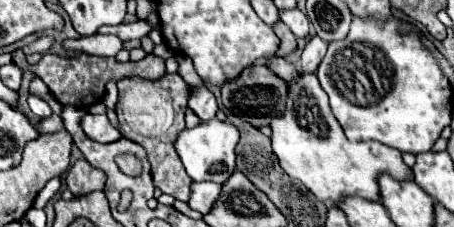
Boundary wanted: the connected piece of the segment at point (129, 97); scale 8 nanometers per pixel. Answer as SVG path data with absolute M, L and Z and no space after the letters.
M166 75L160 81L146 81L128 77L118 81L120 101L116 105L116 113L120 119L122 135L142 145L148 153L148 161L152 165L152 179L162 193L172 195L174 199L188 201L192 195L192 179L184 173L184 165L176 153L176 137L184 131L185 111L191 95L191 87L180 75Z

